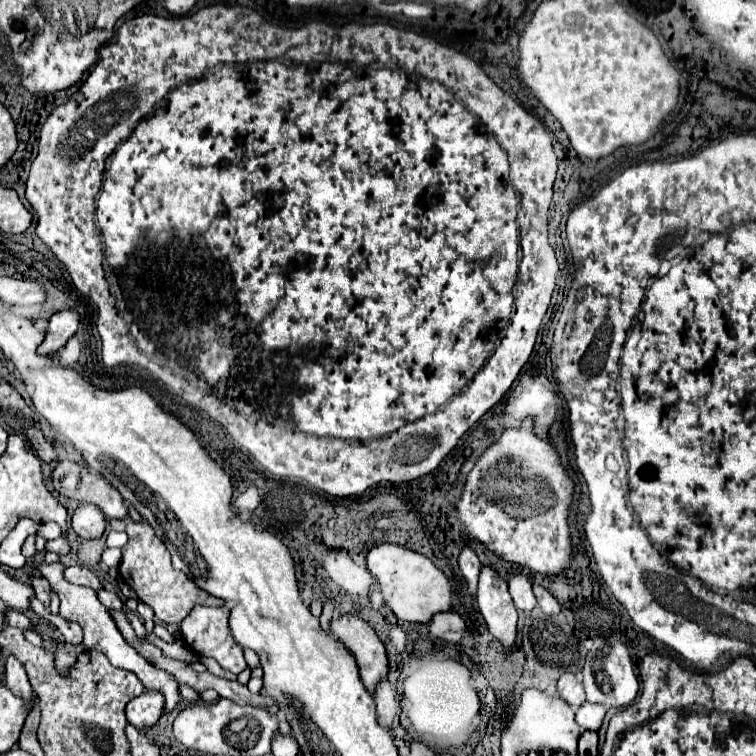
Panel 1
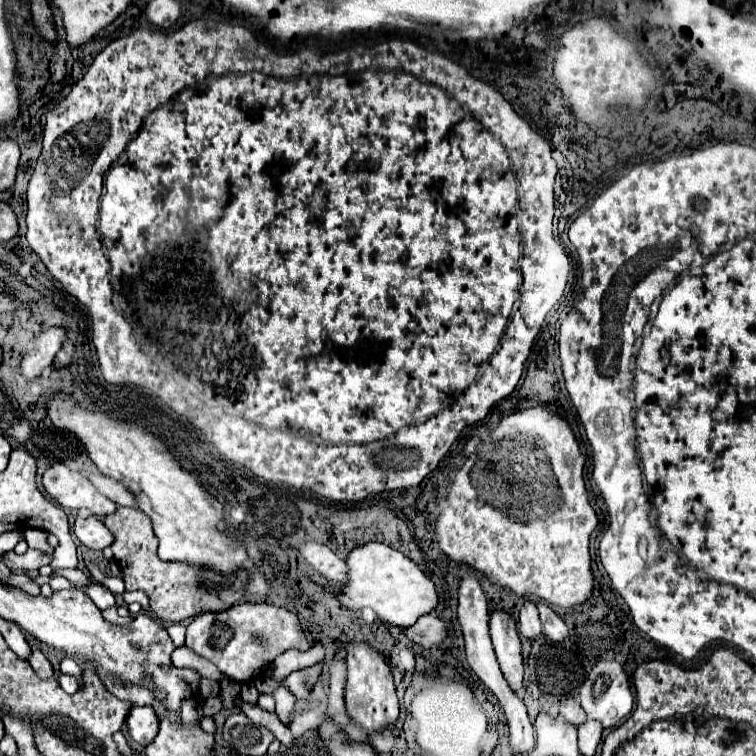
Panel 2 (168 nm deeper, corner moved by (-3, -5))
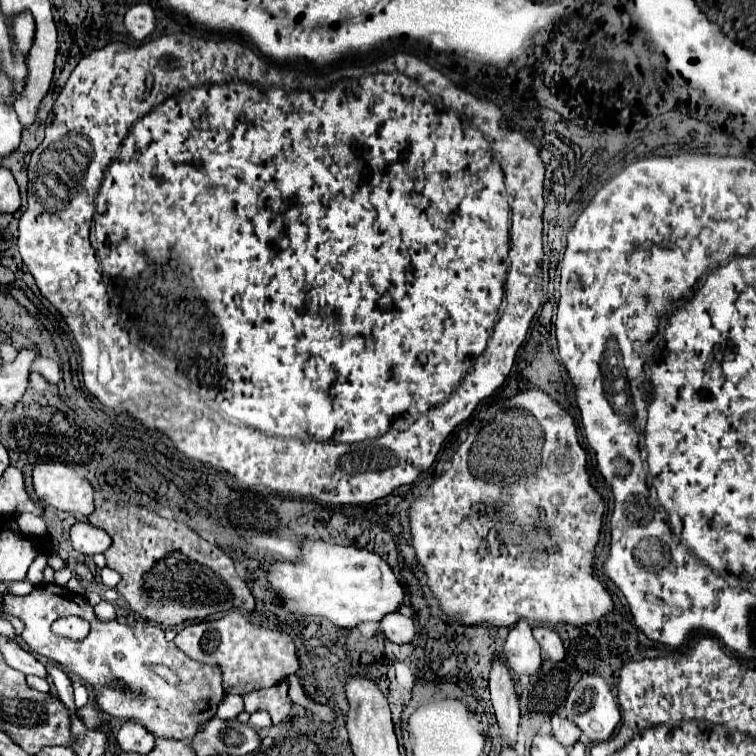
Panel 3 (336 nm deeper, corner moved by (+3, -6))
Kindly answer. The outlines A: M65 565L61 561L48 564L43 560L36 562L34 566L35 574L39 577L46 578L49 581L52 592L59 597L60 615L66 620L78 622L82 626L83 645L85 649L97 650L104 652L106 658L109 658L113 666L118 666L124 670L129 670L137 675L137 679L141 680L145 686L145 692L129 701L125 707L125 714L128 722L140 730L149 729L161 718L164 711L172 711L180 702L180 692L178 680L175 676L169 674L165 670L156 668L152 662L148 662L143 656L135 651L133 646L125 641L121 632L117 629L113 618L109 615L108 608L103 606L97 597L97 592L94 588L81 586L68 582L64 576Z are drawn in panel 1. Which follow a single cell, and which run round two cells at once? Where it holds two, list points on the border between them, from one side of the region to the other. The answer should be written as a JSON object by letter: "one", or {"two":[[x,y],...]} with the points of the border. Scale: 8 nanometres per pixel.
{"A":{"two":[[146,689],[157,689],[162,694],[165,710]]}}

